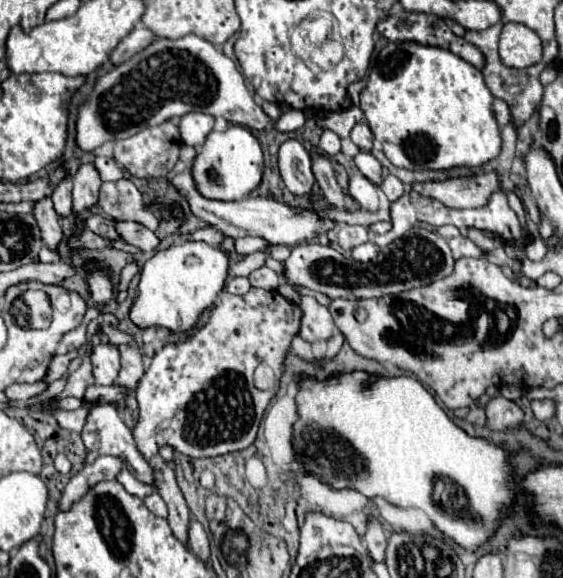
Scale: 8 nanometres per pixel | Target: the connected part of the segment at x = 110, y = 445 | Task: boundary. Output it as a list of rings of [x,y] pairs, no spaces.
[[[84,401],[84,405],[88,407],[88,419],[86,419],[86,425],[82,429],[82,441],[88,449],[88,457],[86,457],[86,463],[92,463],[98,455],[116,455],[124,461],[124,465],[136,475],[136,479],[144,481],[144,483],[150,483],[154,481],[154,475],[152,475],[152,467],[150,463],[138,453],[136,449],[136,443],[134,443],[134,437],[132,437],[132,431],[126,427],[126,423],[120,419],[120,413],[116,411],[116,407],[112,407],[110,403],[90,403],[90,401]]]

